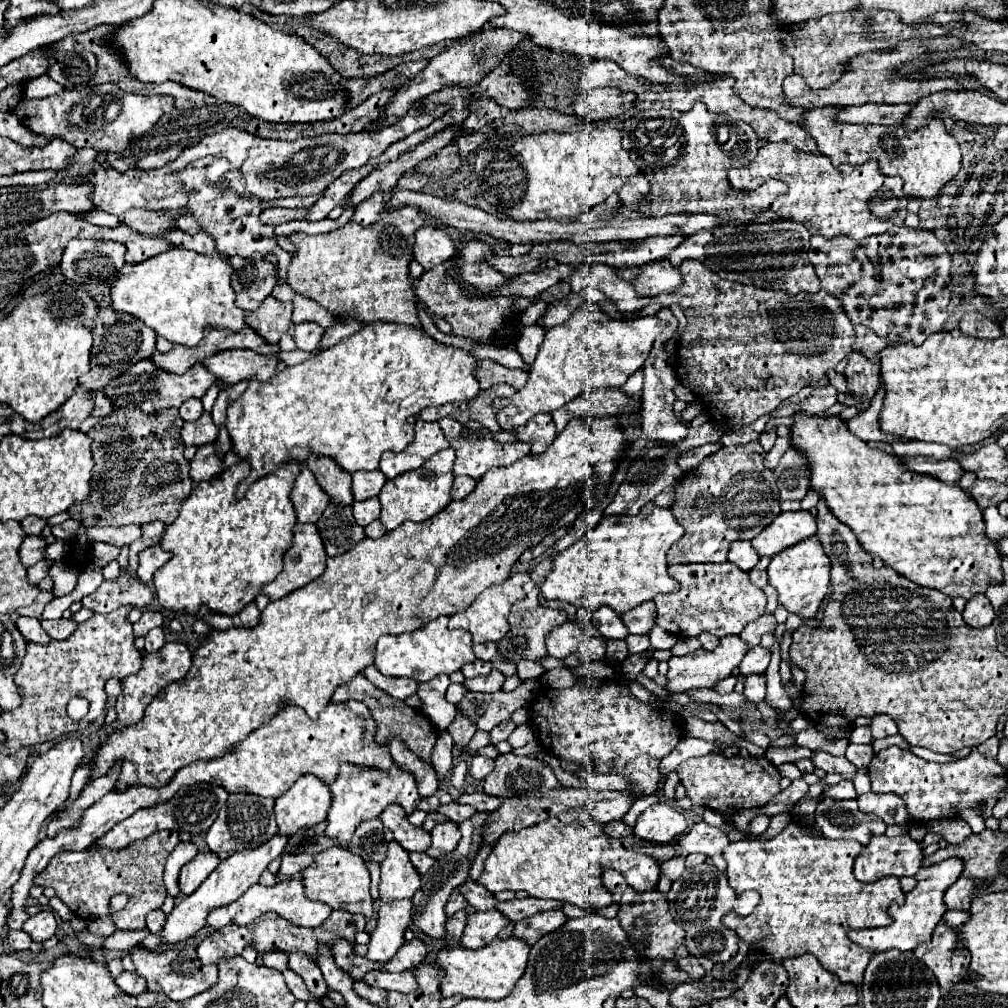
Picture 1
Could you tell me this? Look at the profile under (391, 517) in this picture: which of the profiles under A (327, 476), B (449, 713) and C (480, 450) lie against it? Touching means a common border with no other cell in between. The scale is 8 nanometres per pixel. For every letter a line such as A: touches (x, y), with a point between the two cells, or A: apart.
A: apart
B: apart
C: touches (453, 460)

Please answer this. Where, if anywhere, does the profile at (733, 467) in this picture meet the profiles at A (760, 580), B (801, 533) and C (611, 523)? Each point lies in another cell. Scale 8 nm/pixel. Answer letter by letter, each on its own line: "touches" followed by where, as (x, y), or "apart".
A: apart
B: touches (766, 525)
C: touches (680, 537)

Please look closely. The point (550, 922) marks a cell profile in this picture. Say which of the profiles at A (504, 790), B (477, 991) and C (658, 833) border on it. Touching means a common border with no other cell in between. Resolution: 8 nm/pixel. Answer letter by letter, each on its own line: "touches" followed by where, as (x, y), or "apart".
A: apart
B: touches (522, 939)
C: apart

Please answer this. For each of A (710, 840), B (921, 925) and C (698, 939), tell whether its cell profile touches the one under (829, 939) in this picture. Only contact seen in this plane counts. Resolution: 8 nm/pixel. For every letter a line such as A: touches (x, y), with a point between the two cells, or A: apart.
A: touches (723, 856)
B: touches (872, 927)
C: touches (736, 911)

